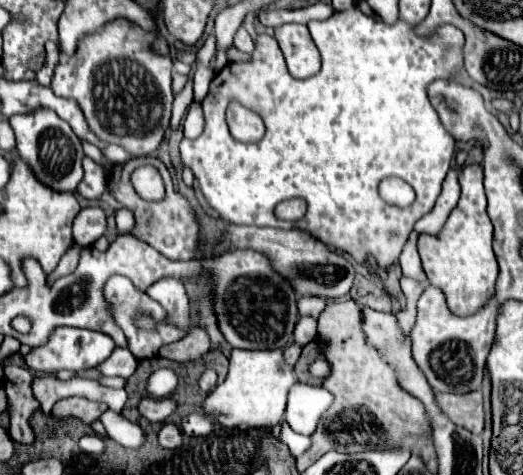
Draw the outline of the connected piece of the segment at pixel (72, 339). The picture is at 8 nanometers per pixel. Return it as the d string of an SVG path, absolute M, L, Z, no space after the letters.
M61 328L53 332L53 338L49 338L49 342L37 350L31 350L25 356L25 362L31 370L37 372L55 372L55 370L87 370L93 368L97 364L101 364L103 360L107 360L111 356L111 352L115 350L115 342L113 338L109 338L107 334L101 332L93 332L93 330L81 330L81 328Z

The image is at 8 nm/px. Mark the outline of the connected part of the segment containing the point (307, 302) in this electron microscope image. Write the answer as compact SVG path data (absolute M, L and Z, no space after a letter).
M299 296L299 300L297 300L297 308L299 308L301 316L311 314L313 318L317 318L325 306L327 306L327 300L319 298L319 296Z

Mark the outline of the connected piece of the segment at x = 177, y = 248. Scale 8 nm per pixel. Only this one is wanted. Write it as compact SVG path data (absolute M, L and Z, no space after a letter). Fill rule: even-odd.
M143 156L143 158L131 158L125 162L123 166L123 174L121 174L121 180L117 184L117 188L113 186L113 196L129 210L135 212L135 228L133 228L133 236L141 238L143 242L147 242L149 246L153 246L155 250L159 250L163 256L171 258L171 260L191 260L195 254L197 254L197 220L195 220L195 214L189 206L189 202L173 190L173 184L171 184L171 176L169 176L169 170L165 168L165 164L159 160L159 158L151 158L151 156ZM145 164L151 164L159 170L163 182L165 182L165 198L159 200L159 202L147 202L143 200L135 190L133 190L133 184L131 184L131 174L135 168L139 166L145 166Z

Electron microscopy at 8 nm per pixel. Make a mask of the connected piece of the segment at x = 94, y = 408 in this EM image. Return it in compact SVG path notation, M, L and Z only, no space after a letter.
M71 396L71 398L65 398L65 400L59 400L55 406L53 406L53 414L57 418L79 418L87 424L91 424L93 420L97 420L103 412L105 412L105 404L99 404L99 402L91 402L87 398L81 398L81 396Z

